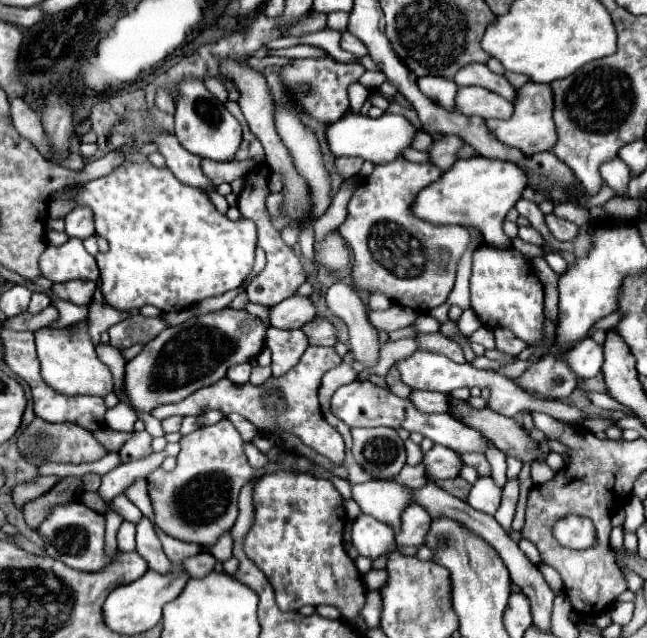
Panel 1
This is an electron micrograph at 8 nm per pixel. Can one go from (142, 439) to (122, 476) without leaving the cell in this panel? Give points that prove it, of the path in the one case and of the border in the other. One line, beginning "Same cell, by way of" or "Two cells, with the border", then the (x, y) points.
Two cells, with the border (122, 463), (128, 463), (134, 460), (141, 460), (142, 458), (145, 458), (146, 456), (153, 454), (153, 452)

